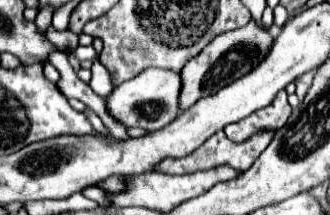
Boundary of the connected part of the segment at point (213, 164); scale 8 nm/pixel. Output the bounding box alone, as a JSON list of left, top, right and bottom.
[158,130,274,174]

